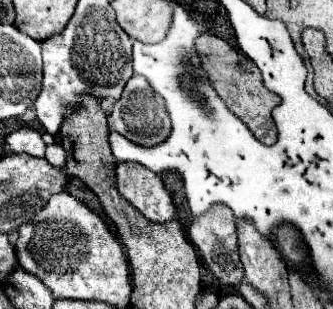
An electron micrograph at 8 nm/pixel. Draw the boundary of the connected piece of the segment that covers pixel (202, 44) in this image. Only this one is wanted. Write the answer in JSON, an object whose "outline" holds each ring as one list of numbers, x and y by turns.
{"outline":[[205,32,197,38,195,42,195,50,201,54,203,58,203,68,205,72,209,74,213,86,215,86,215,92,219,94,219,98,225,102,225,106,239,118,247,124,247,128,255,134,257,140,261,140,263,144,275,144,277,140,277,128,275,128,275,122,271,118,271,110,281,102,281,98,267,90,261,82,261,72,257,70,255,62,247,56,241,58,239,50,235,50,233,46,229,46,223,38,211,34,211,32]]}

